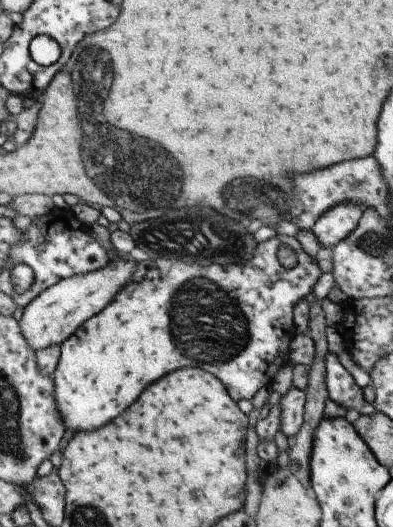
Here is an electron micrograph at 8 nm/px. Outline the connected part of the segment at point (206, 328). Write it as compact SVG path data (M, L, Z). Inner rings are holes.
M279 233L261 242L245 263L226 266L210 263L204 266L200 263L186 264L182 260L150 258L138 262L133 279L121 293L102 312L82 324L82 328L78 328L61 346L60 360L52 377L57 407L65 428L73 434L98 431L128 410L152 382L186 366L200 366L214 372L234 400L252 400L262 388L270 388L278 370L290 361L293 340L299 332L295 324L296 308L312 296L314 286L324 272L298 237ZM282 244L289 246L296 256L297 263L292 268L284 268L278 260Z

